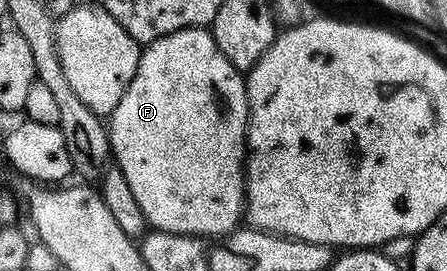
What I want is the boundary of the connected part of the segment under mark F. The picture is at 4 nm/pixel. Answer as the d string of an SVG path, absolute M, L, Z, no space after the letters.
M186 28L165 38L157 38L146 45L139 53L139 66L129 90L121 98L121 102L111 111L109 117L109 135L111 138L111 155L114 163L124 172L125 180L129 184L133 198L144 212L148 225L152 229L169 232L173 235L204 236L220 238L230 235L240 227L245 216L247 203L247 177L245 175L245 161L247 159L247 81L244 73L238 72L221 54L217 42L211 37L207 28Z

